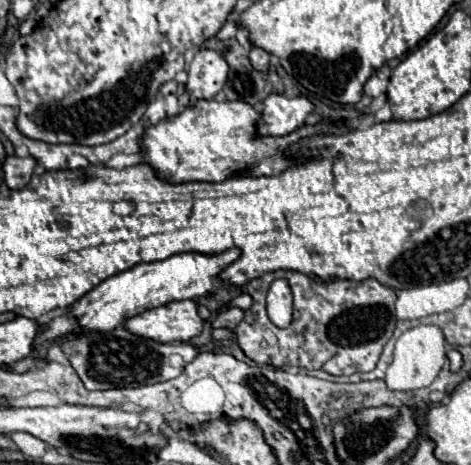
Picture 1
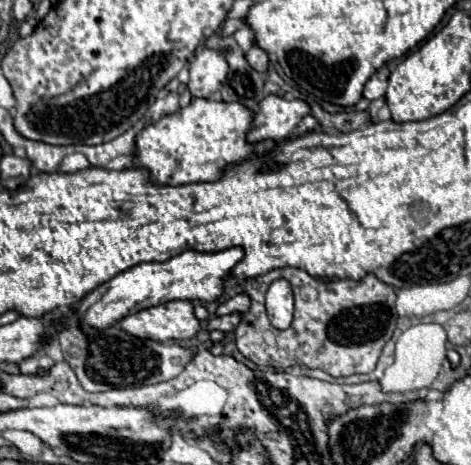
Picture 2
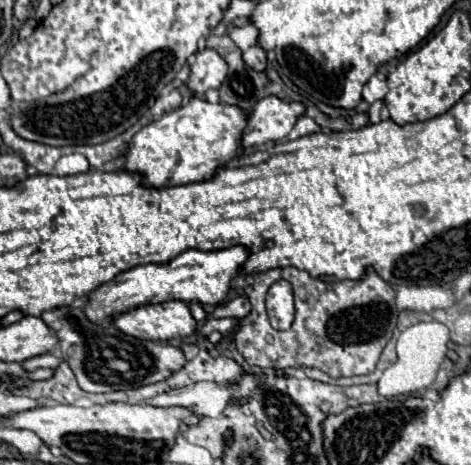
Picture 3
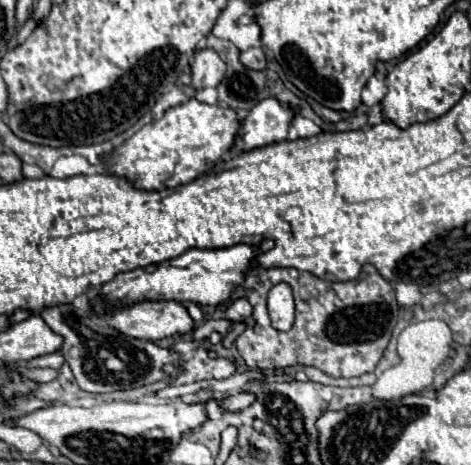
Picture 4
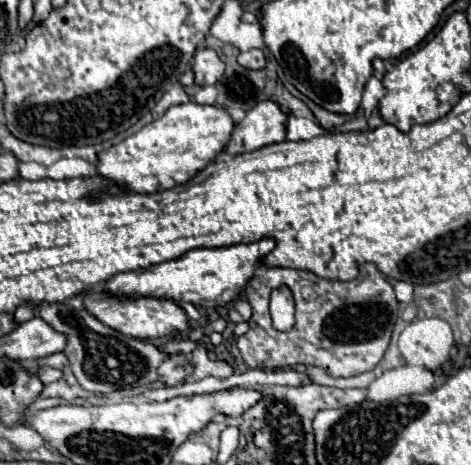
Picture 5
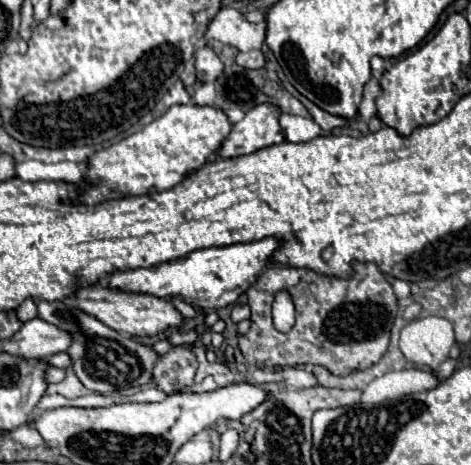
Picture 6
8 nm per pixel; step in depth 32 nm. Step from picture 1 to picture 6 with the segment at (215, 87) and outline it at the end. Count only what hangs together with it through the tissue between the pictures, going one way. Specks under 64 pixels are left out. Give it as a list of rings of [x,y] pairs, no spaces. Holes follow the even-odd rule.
[[[202,46],[196,50],[196,78],[200,82],[214,84],[222,74],[222,70],[224,70],[224,64],[210,46]]]

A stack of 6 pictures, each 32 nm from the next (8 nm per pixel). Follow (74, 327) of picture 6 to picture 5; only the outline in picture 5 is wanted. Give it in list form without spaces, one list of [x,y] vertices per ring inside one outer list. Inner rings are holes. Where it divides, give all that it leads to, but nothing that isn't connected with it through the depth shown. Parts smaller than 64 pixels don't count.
[[[42,304],[40,306],[40,318],[48,322],[56,332],[64,334],[68,338],[66,348],[62,350],[68,358],[68,364],[78,380],[78,384],[96,394],[108,394],[114,390],[124,390],[124,388],[136,388],[136,386],[146,386],[156,382],[158,376],[158,366],[168,358],[166,352],[162,352],[158,346],[124,336],[112,328],[108,328],[104,322],[96,320],[86,308],[78,308],[76,304]]]

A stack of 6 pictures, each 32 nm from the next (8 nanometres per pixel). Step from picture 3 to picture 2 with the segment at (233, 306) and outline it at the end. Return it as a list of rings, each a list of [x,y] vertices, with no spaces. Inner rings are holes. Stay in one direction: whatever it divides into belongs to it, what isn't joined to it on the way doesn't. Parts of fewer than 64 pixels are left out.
[[[238,294],[238,296],[234,296],[232,300],[228,300],[226,304],[222,304],[222,306],[216,310],[216,314],[218,314],[218,316],[222,316],[222,314],[228,314],[228,310],[246,312],[248,308],[250,308],[250,298],[248,298],[246,294]]]

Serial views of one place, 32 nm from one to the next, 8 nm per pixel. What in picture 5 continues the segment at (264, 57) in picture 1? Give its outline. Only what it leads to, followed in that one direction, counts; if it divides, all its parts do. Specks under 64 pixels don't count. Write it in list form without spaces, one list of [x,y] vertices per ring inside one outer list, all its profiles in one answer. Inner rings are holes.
[[[248,50],[248,52],[242,52],[238,56],[238,62],[244,66],[244,68],[252,68],[252,70],[262,70],[266,66],[266,60],[264,60],[264,52],[262,50]]]

